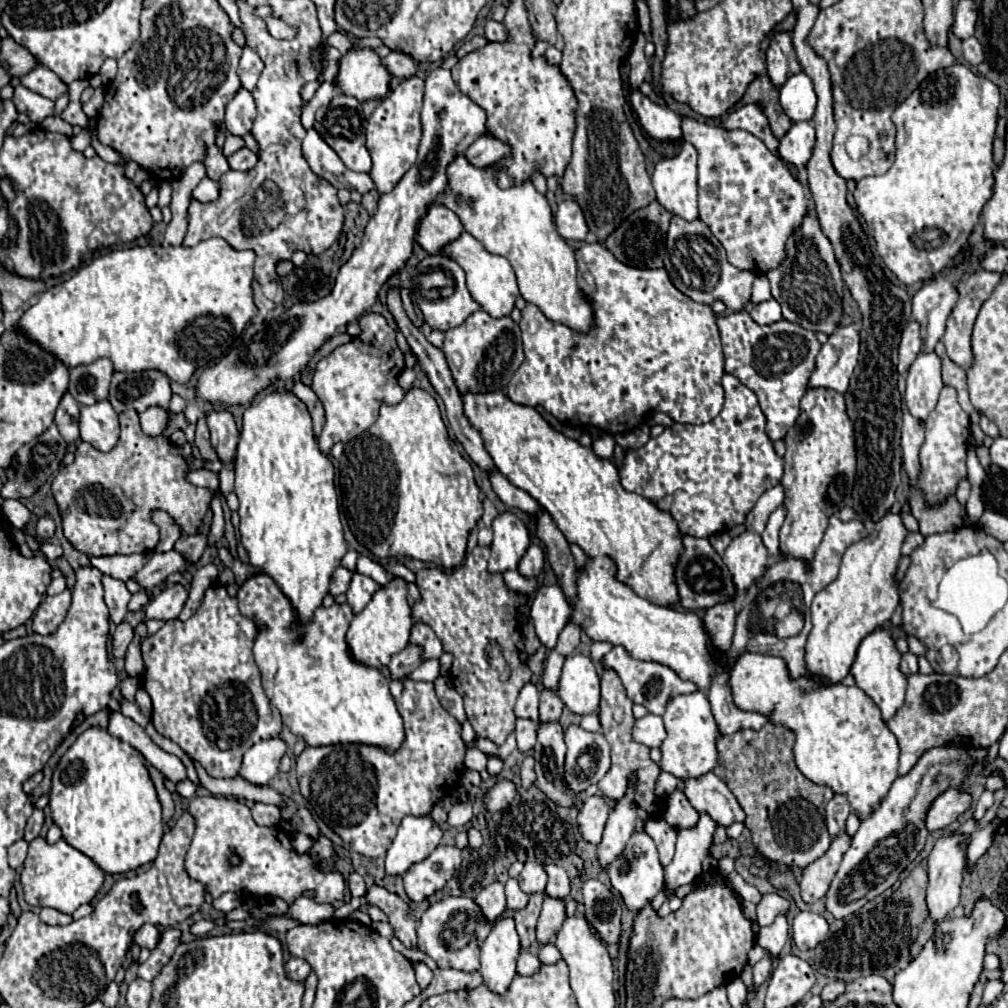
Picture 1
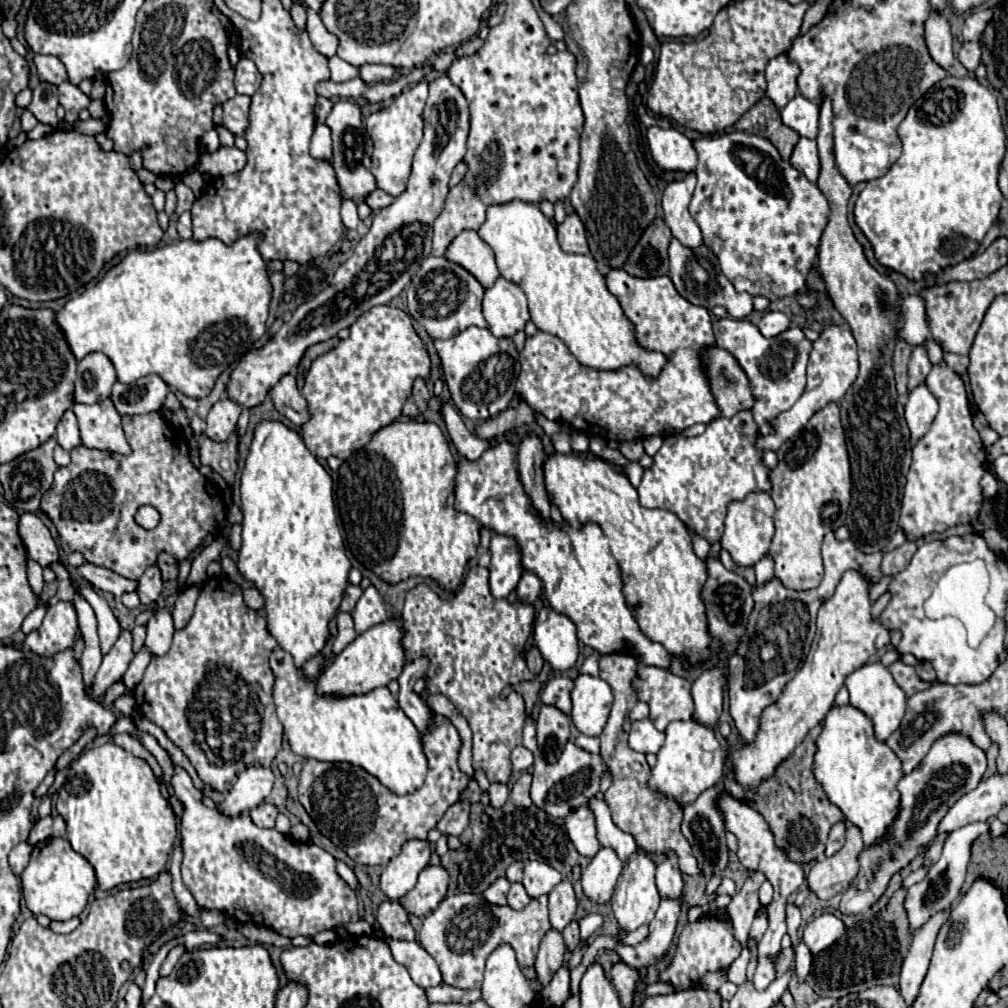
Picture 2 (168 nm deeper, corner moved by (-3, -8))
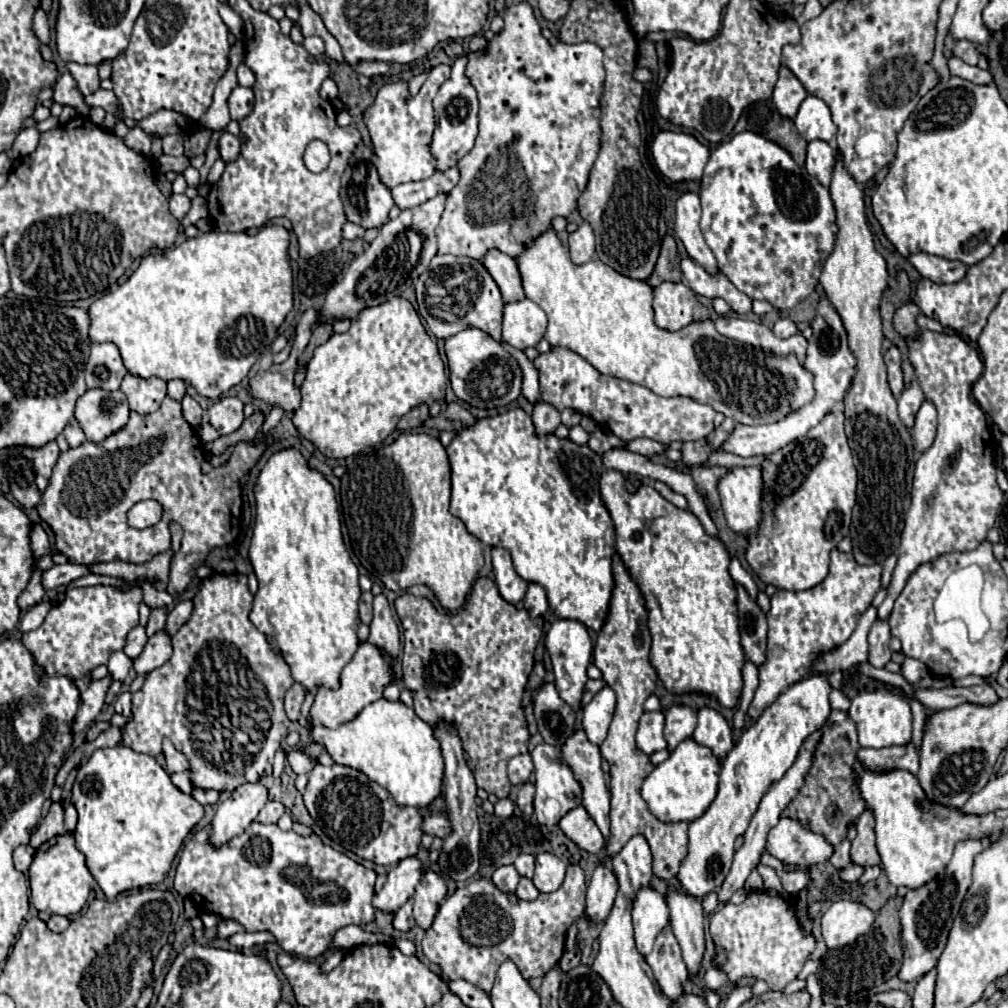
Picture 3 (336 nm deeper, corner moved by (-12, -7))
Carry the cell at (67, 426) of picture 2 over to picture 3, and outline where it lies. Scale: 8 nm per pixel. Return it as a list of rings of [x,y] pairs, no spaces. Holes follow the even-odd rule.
[[[70,422],[70,424],[64,428],[64,436],[66,436],[70,448],[76,448],[76,446],[80,446],[80,444],[86,440],[82,428],[80,428],[76,422]]]

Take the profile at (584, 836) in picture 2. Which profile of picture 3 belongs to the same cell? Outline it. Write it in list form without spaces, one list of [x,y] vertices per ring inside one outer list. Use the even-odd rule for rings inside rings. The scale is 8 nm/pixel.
[[[576,806],[574,810],[570,810],[560,820],[560,828],[574,844],[578,844],[582,850],[590,854],[600,854],[606,846],[606,840],[602,838],[598,826],[582,806]]]

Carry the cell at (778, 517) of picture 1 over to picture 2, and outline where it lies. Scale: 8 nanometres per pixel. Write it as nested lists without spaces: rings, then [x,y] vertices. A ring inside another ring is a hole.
[[[765,557],[763,561],[757,561],[753,565],[753,569],[755,569],[755,575],[757,575],[757,585],[761,585],[761,587],[773,577],[773,561],[769,557]]]

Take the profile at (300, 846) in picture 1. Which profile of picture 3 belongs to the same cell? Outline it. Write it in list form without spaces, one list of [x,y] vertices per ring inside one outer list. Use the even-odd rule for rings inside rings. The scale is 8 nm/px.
[[[412,856],[398,862],[396,868],[388,872],[384,888],[376,894],[372,905],[384,912],[396,912],[408,898],[414,896],[414,888],[422,876],[422,860]]]

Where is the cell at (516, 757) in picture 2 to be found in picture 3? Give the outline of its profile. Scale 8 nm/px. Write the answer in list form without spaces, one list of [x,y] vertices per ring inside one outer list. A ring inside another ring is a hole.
[[[518,754],[508,762],[508,776],[512,784],[524,784],[532,772],[534,772],[534,764],[528,754]]]

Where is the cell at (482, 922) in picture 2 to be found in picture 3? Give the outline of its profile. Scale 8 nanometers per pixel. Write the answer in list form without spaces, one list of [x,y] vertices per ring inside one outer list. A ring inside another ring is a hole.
[[[568,866],[562,886],[552,894],[540,894],[532,902],[524,902],[524,900],[516,898],[514,894],[512,896],[502,894],[490,880],[484,880],[484,878],[474,880],[474,882],[458,888],[440,906],[432,926],[424,934],[422,950],[434,964],[440,966],[444,980],[462,978],[462,980],[482,988],[484,992],[490,992],[496,970],[506,958],[512,958],[516,962],[516,966],[520,968],[520,972],[526,980],[530,980],[534,976],[544,976],[562,958],[566,928],[568,928],[568,924],[578,920],[578,916],[584,912],[584,896],[586,896],[586,880],[584,880],[584,872],[580,866]]]

